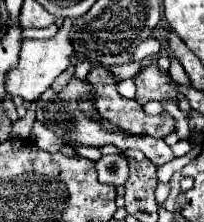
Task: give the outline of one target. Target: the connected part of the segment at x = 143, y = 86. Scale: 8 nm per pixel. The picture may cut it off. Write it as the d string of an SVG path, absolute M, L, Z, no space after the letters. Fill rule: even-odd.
M152 63L150 67L144 67L136 77L134 77L134 83L138 87L136 91L136 101L140 105L144 105L146 101L150 99L172 99L176 101L180 97L180 93L168 83L168 75L166 73L160 73L158 65Z

